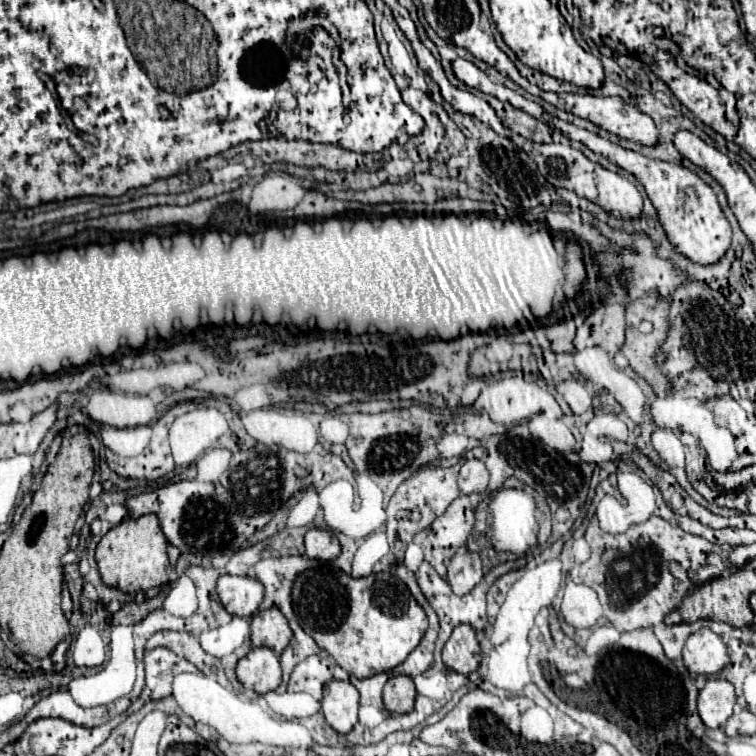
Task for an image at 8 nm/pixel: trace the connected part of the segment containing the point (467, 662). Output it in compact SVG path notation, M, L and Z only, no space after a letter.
M458 625L452 631L448 643L444 645L442 659L448 669L462 673L462 675L474 673L480 667L482 653L480 653L476 633L470 625Z

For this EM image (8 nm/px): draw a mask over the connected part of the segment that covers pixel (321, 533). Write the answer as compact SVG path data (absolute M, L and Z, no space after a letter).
M310 529L306 533L306 551L304 555L308 559L318 561L334 561L340 555L340 543L336 535L324 531L324 529Z

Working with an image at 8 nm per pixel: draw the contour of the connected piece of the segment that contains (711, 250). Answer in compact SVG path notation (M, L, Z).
M580 129L580 133L576 135L576 141L584 143L596 155L602 155L610 159L614 165L626 169L636 177L636 181L644 185L646 195L658 213L658 221L676 253L688 257L692 263L698 263L698 265L712 265L712 263L718 263L718 259L722 259L722 255L730 247L732 229L716 201L714 191L696 173L674 163L648 159L640 153L622 149L620 145L610 143L608 139L602 139L596 133L590 133L586 129Z

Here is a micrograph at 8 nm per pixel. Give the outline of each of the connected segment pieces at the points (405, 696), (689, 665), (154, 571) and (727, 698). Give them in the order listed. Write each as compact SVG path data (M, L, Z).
M398 675L388 679L384 687L384 707L388 713L392 715L410 713L414 709L414 701L416 701L416 689L412 677Z
M700 629L690 635L682 657L686 669L694 675L718 675L728 663L726 645L710 629Z
M156 515L122 519L122 523L112 527L96 547L96 563L104 585L114 587L128 595L136 595L138 591L148 591L152 587L166 585L170 581L170 571L172 571L166 547L168 541L158 525Z
M712 677L706 681L706 687L698 695L698 713L706 727L718 729L732 715L736 705L734 687L730 681Z

